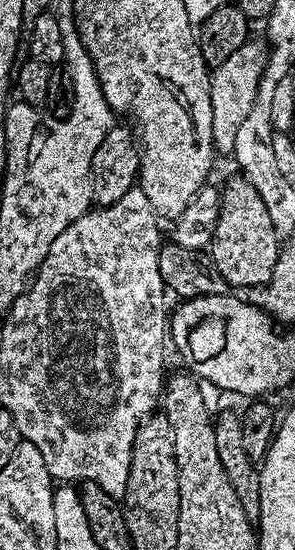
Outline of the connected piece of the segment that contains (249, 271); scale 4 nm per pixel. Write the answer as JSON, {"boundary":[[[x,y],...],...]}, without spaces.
{"boundary":[[[240,173],[234,175],[234,179],[227,180],[225,187],[220,188],[219,221],[211,244],[211,263],[230,288],[261,287],[272,279],[279,252],[279,236],[271,225],[267,205],[263,205],[263,199],[255,193],[255,185]]]}

